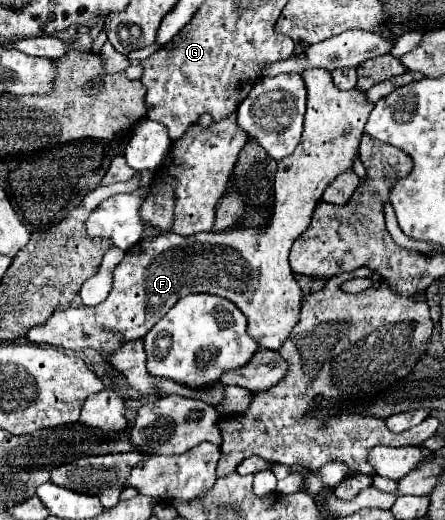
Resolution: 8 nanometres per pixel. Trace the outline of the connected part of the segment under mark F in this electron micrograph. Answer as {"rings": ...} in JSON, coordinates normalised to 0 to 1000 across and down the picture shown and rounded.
{"rings":[[[708,131],[676,138],[685,162],[690,162],[690,215],[685,215],[685,250],[672,281],[658,296],[622,312],[622,335],[618,335],[618,388],[613,408],[591,435],[591,442],[573,438],[528,438],[515,446],[447,446],[429,454],[402,454],[402,450],[362,450],[335,465],[317,462],[294,481],[281,485],[281,496],[263,508],[254,519],[254,558],[245,569],[218,585],[218,588],[178,588],[178,592],[146,592],[115,604],[115,612],[65,635],[61,650],[79,665],[124,665],[142,673],[213,673],[227,681],[231,696],[245,692],[245,685],[276,662],[303,658],[321,650],[393,585],[402,573],[425,565],[483,565],[497,573],[519,577],[560,619],[560,642],[582,658],[582,665],[604,673],[627,673],[645,646],[654,642],[658,627],[672,615],[676,577],[681,562],[658,535],[654,512],[649,512],[649,485],[658,465],[690,442],[699,427],[699,412],[708,396],[717,392],[730,362],[771,331],[793,327],[793,308],[807,296],[807,273],[820,250],[825,223],[838,212],[838,200],[825,196],[820,177],[811,173],[784,173],[766,177],[744,150],[744,138]]]}

